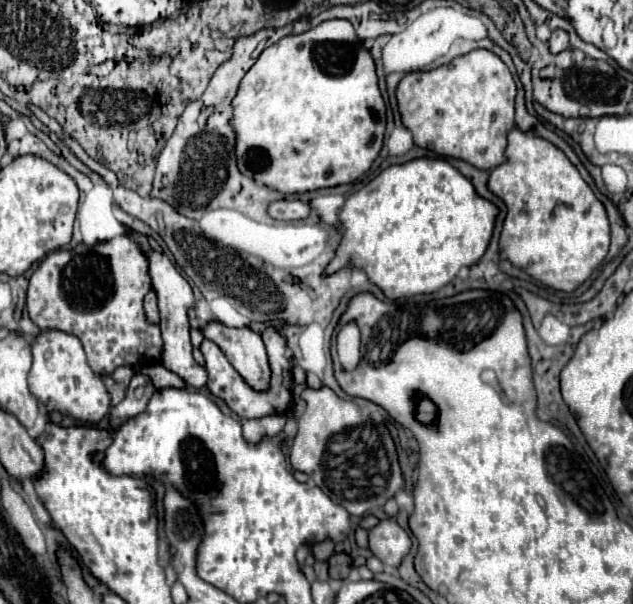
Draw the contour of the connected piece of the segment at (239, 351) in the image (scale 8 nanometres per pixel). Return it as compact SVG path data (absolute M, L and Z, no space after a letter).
M209 323L203 335L211 339L235 367L235 371L245 379L245 383L255 391L267 391L271 369L265 353L261 335L251 329L231 329L221 323Z

